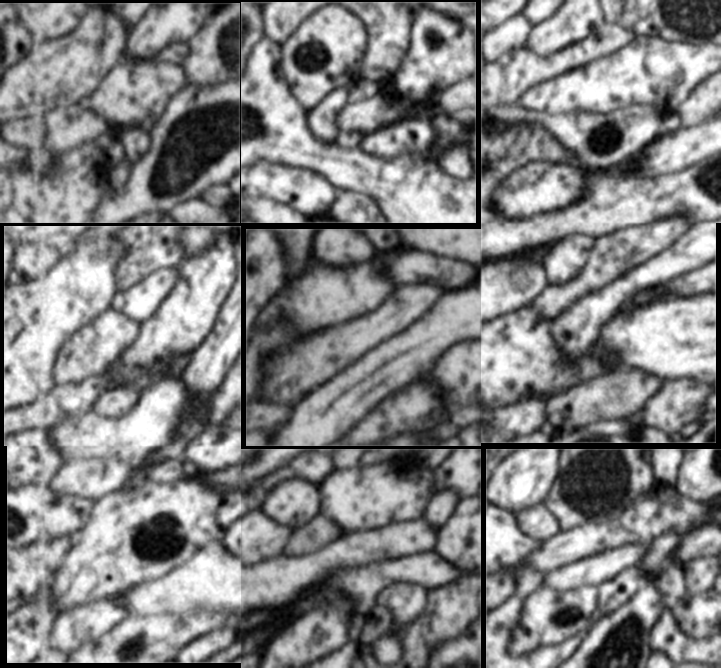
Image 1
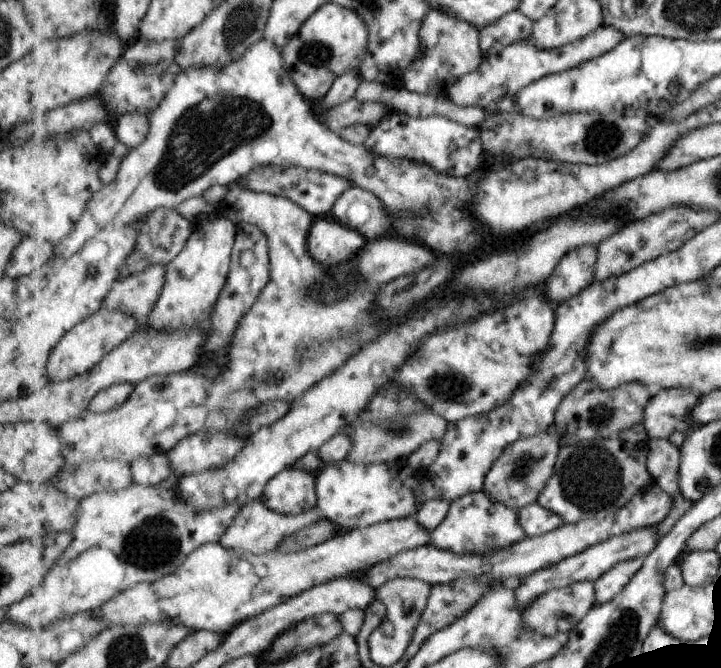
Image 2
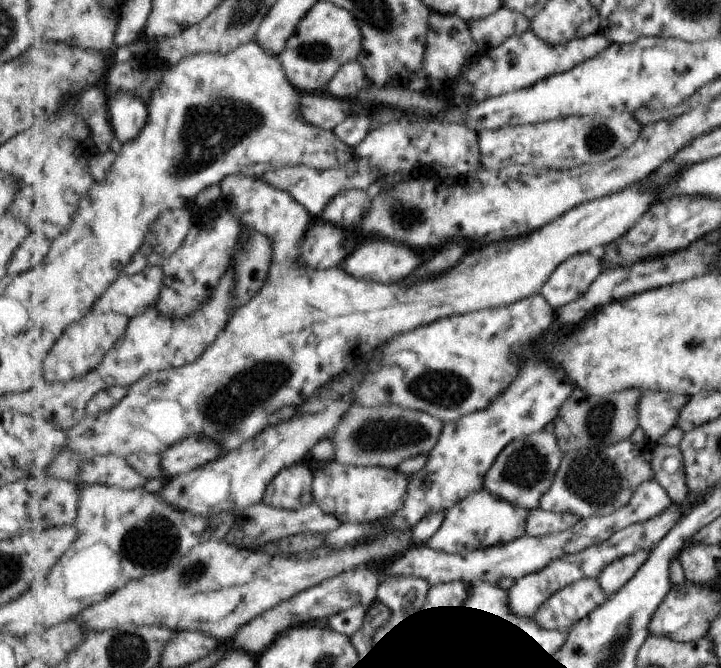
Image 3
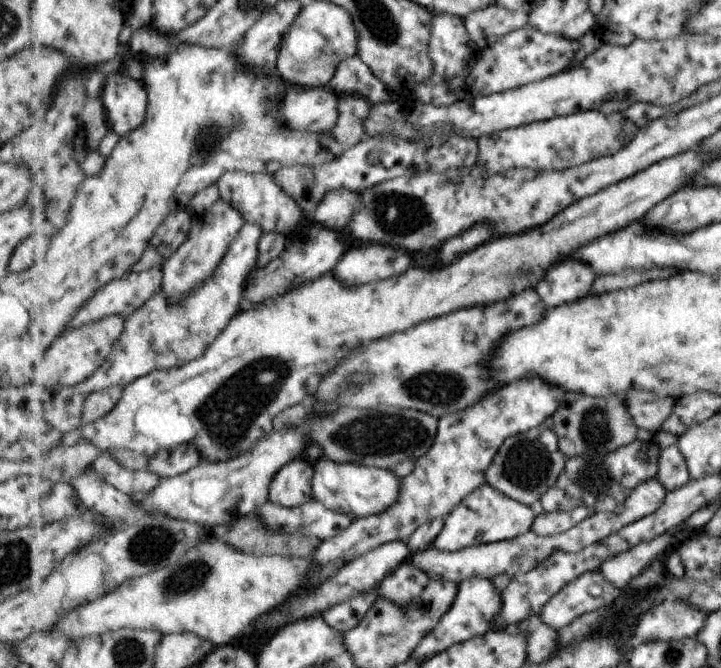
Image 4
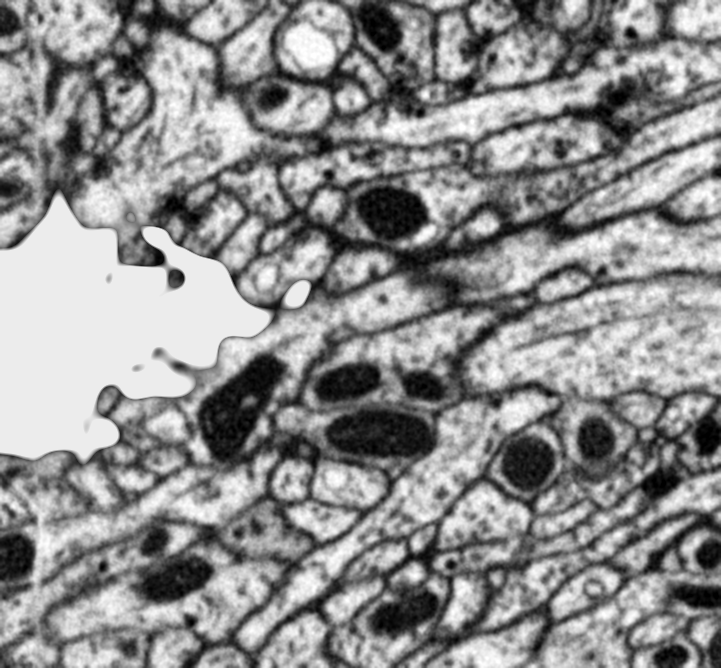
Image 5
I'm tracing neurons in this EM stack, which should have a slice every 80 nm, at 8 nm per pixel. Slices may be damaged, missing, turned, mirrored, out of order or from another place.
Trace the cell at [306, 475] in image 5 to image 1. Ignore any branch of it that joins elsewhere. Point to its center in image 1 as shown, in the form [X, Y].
[295, 503]

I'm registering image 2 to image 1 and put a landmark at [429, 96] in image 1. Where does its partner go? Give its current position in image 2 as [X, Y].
[434, 94]

